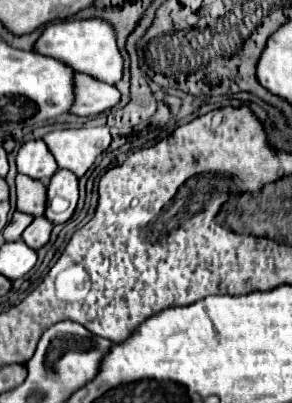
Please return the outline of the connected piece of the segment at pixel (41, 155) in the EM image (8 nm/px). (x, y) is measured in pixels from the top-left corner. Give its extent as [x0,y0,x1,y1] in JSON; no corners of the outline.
[16,141,58,183]

